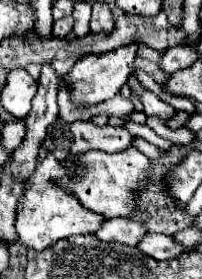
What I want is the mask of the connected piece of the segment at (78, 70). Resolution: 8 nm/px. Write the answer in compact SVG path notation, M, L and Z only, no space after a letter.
M129 44L117 50L111 50L107 54L89 54L87 58L81 58L65 78L65 84L73 88L71 102L77 106L83 106L83 104L99 104L113 98L127 82L129 74L133 72L133 60L137 56L137 50L139 50L139 44Z

